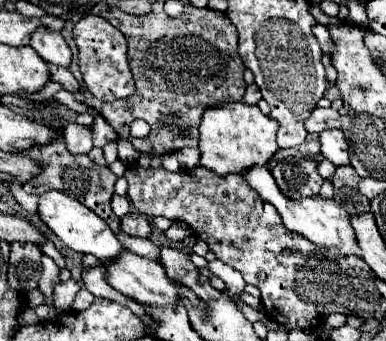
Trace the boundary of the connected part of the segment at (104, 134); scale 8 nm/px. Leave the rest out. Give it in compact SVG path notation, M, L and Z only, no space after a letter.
M96 117L92 131L94 131L94 145L96 147L104 147L106 143L112 143L112 141L118 139L116 131L108 125L108 121L104 117Z

